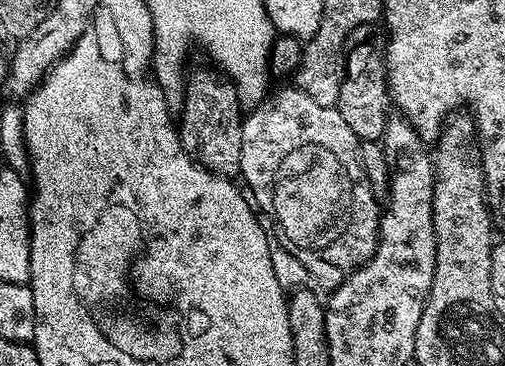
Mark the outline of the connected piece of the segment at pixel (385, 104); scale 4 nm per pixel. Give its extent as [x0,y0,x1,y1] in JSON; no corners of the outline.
[338,23,391,140]

